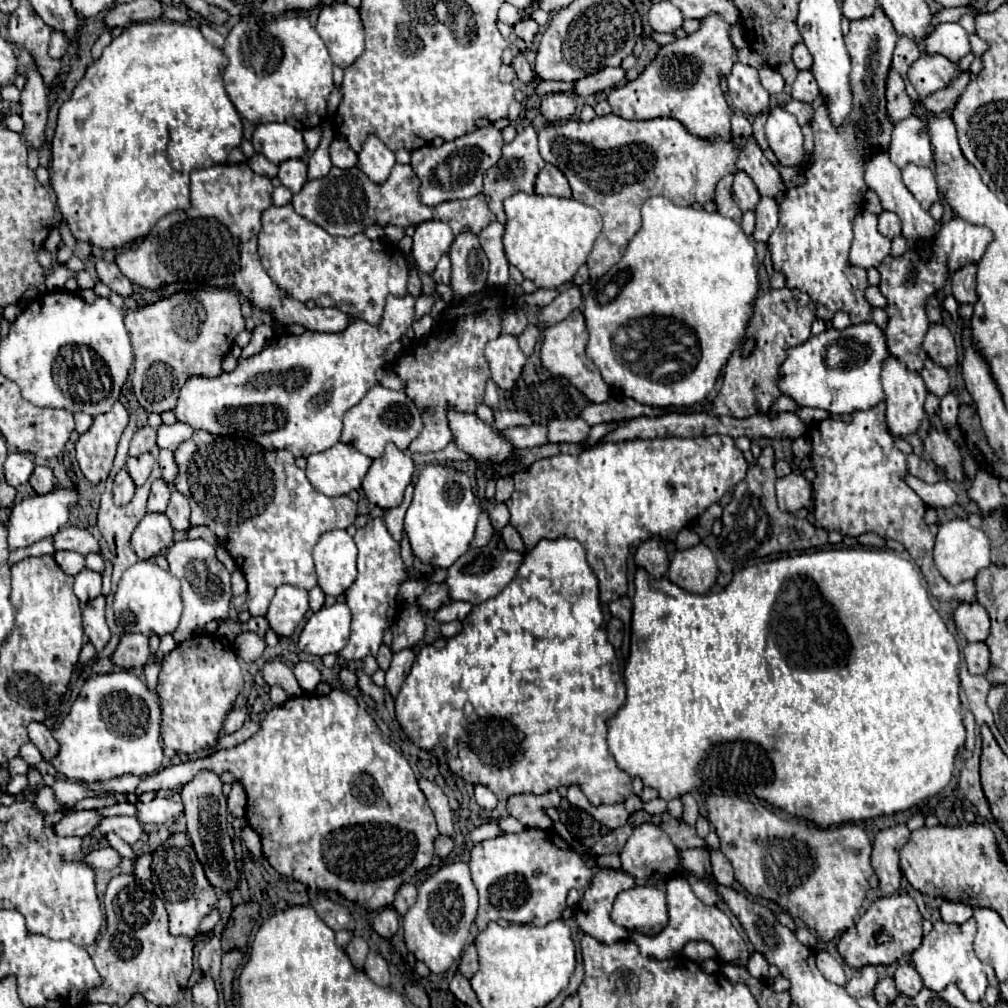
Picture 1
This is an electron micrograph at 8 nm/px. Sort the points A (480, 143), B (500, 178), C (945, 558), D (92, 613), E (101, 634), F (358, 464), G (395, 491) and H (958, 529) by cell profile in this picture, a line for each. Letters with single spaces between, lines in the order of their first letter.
A
B
C H
D E
F
G

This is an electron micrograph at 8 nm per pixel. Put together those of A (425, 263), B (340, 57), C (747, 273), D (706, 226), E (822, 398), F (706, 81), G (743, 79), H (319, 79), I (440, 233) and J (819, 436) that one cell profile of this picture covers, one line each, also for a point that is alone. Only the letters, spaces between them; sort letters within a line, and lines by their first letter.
A I
B
C D
E
F
G
H
J

